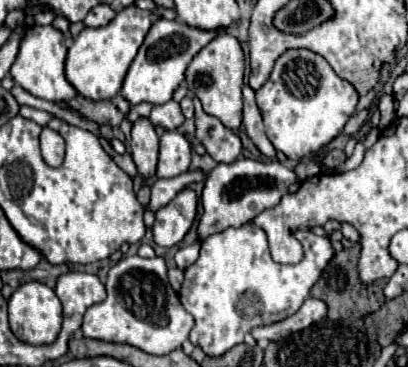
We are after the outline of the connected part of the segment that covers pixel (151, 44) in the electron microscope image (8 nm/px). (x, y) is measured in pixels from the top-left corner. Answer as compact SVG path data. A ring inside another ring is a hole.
M166 19L156 21L152 25L150 33L146 35L142 47L138 49L138 55L128 69L128 75L124 79L120 93L124 95L124 99L130 105L138 105L144 101L152 103L152 105L162 105L162 103L170 101L176 87L184 81L184 73L186 73L190 61L194 59L194 55L206 43L210 43L210 39L216 37L218 33L222 33L222 31L198 31L198 29L178 23L178 21L166 21Z

